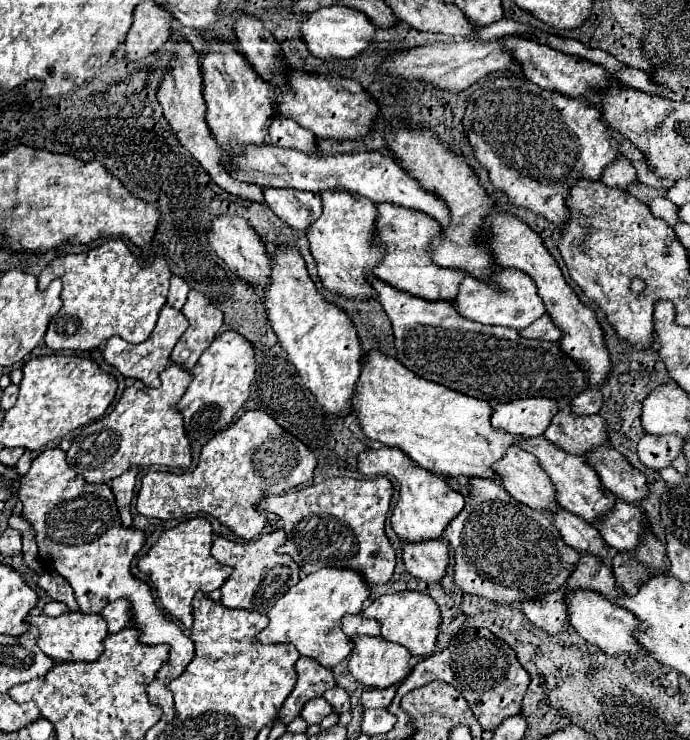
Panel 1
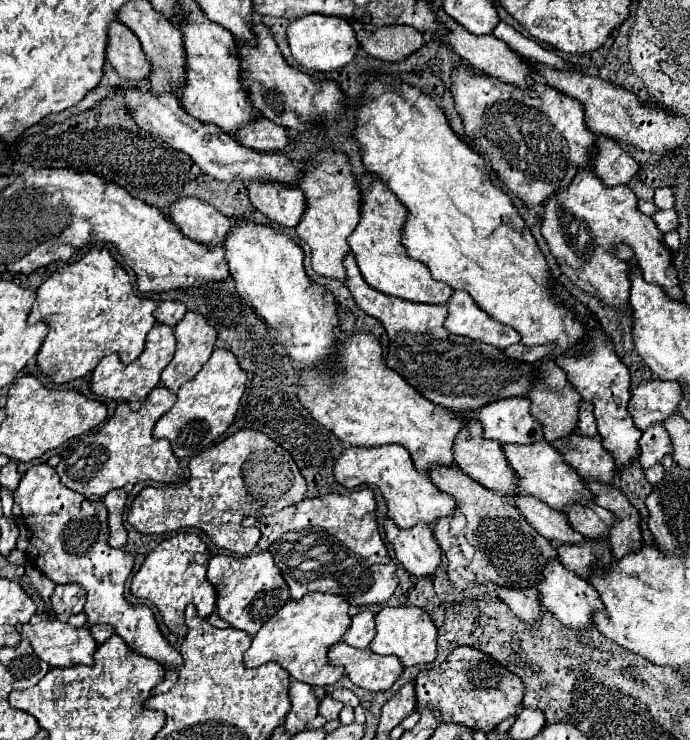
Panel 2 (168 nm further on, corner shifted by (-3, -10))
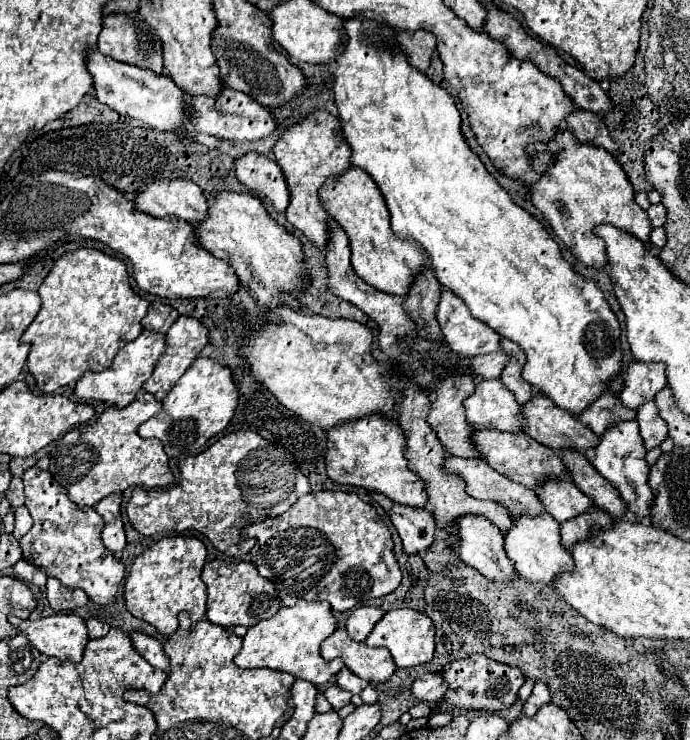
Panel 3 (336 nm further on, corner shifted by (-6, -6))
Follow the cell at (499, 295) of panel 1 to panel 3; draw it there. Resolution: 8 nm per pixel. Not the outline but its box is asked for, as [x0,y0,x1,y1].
[436,290,500,358]

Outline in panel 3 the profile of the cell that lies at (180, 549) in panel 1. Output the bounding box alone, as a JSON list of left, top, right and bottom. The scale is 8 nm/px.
[124,536,206,636]

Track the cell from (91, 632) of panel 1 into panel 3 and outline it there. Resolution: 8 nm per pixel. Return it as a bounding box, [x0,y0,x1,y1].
[8,614,88,662]

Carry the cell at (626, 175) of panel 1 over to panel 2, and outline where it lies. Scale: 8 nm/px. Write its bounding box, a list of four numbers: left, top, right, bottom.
[593,138,639,186]

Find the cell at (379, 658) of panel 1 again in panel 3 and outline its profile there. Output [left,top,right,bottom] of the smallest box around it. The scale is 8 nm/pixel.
[320,626,396,682]

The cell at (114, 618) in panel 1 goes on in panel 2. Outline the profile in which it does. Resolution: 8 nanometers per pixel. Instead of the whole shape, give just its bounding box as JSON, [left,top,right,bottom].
[89,624,115,644]

